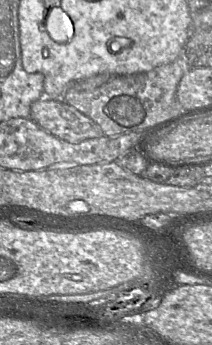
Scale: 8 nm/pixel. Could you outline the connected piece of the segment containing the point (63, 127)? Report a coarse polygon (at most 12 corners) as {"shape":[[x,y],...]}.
{"shape":[[40,98],[30,118],[70,143],[104,136],[63,99]]}

